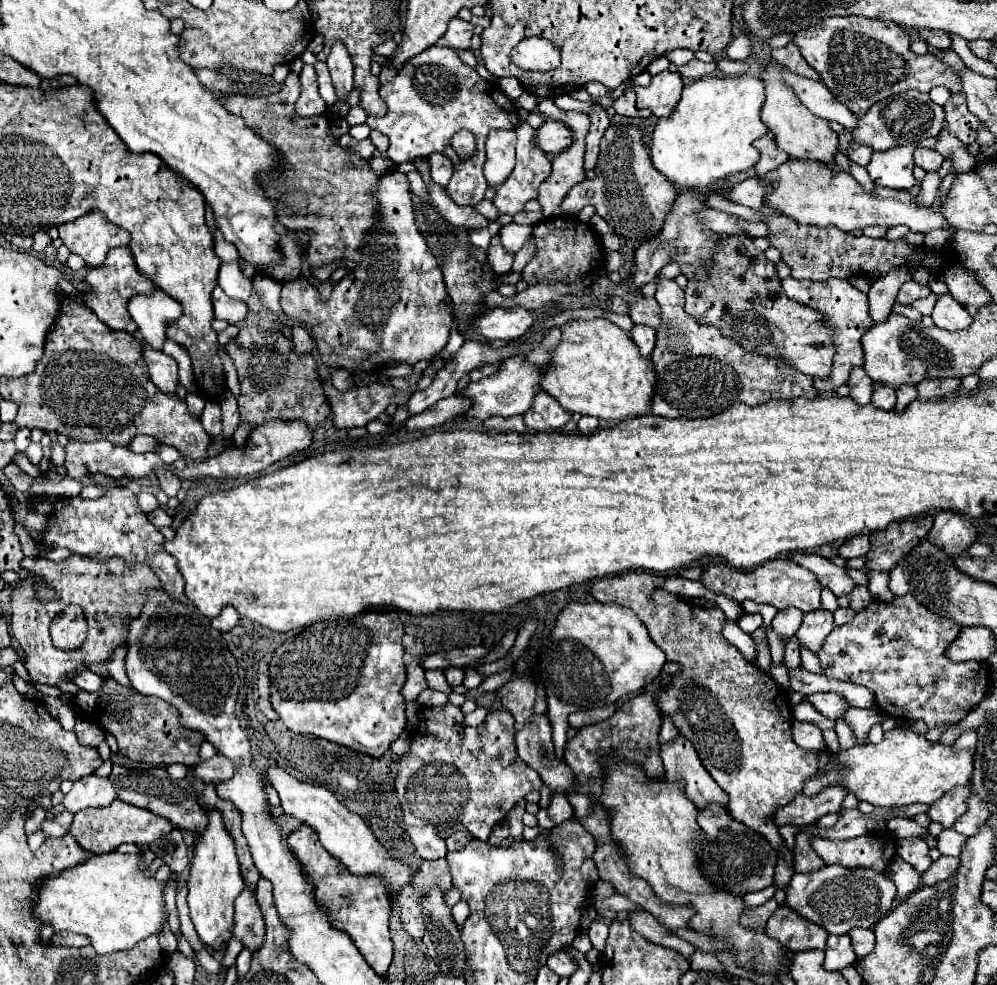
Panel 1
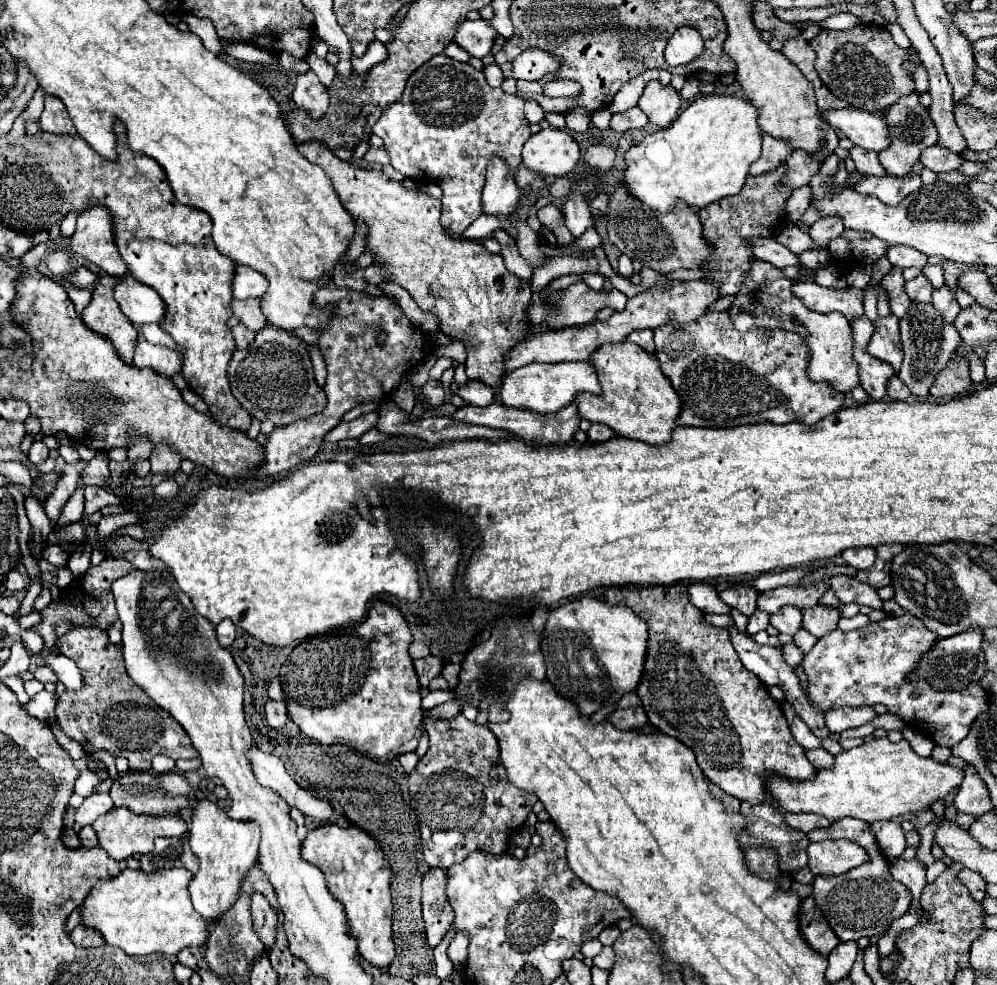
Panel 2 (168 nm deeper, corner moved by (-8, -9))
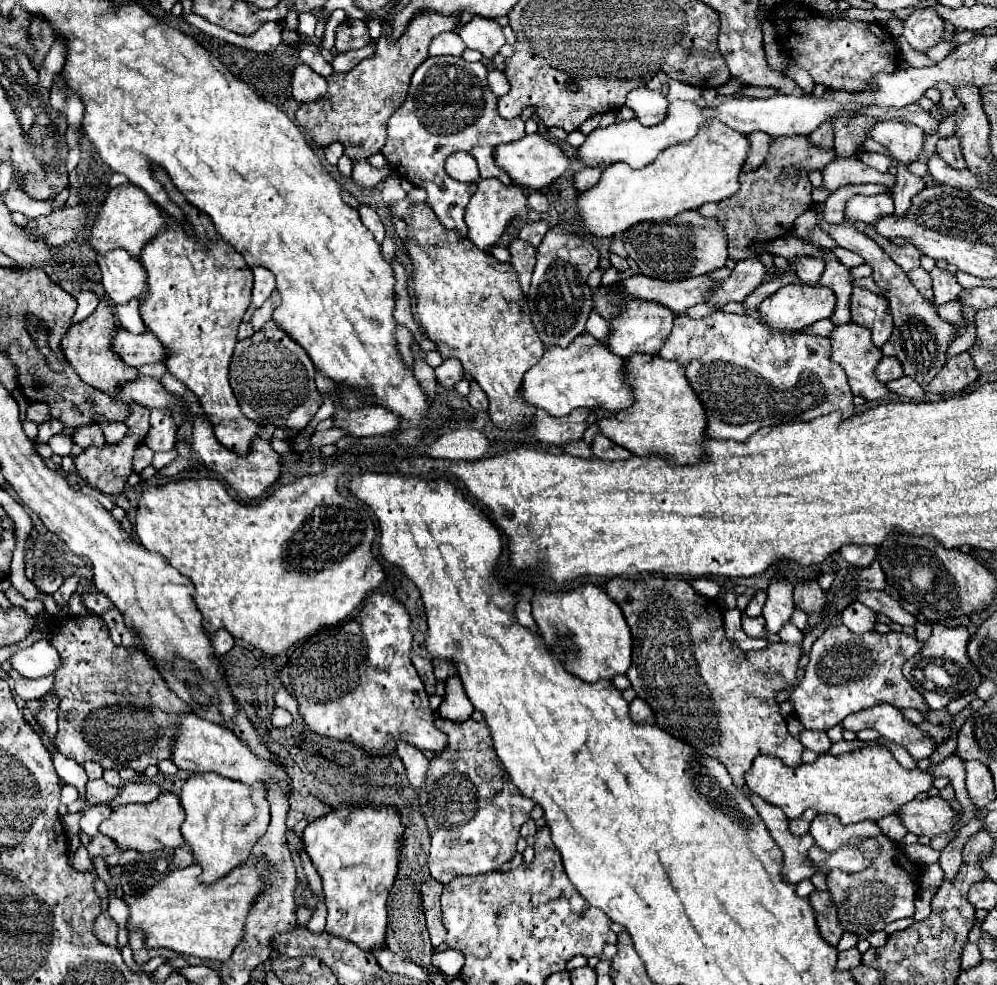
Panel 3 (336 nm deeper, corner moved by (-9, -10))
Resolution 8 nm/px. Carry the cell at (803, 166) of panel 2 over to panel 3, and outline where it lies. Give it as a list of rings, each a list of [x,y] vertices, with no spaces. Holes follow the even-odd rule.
[[[824,121],[814,133],[810,133],[810,143],[814,147],[822,147],[822,149],[832,149],[834,145],[834,131],[832,131],[832,125],[828,121]]]

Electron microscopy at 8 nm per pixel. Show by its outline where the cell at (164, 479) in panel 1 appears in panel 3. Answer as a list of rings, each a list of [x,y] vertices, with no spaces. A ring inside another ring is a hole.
[[[152,409],[150,413],[150,429],[144,439],[144,443],[154,451],[154,453],[164,453],[176,449],[176,421],[170,411],[162,409]]]

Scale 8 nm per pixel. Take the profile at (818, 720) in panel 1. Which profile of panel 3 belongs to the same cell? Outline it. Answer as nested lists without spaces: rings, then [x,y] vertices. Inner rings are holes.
[[[806,729],[806,731],[800,733],[800,741],[802,741],[802,745],[806,749],[812,749],[818,755],[826,753],[830,749],[830,745],[832,745],[832,741],[828,739],[828,735],[824,731],[808,731]]]

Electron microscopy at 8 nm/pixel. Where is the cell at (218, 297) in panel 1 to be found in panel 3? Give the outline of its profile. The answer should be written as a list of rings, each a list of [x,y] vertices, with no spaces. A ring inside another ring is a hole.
[[[274,291],[274,293],[270,295],[270,299],[268,299],[262,307],[258,307],[258,309],[254,311],[254,315],[252,315],[252,319],[250,319],[254,331],[262,329],[262,325],[272,319],[272,313],[274,313],[274,309],[276,309],[278,305],[280,305],[280,295]]]

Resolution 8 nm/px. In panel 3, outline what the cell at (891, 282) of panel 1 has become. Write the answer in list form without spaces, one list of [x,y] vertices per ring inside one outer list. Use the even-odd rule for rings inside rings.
[[[882,357],[876,365],[876,377],[880,383],[888,383],[892,379],[900,379],[904,375],[904,369],[896,357]]]

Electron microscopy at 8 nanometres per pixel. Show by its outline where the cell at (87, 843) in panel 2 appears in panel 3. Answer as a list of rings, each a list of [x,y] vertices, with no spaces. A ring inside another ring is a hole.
[[[102,833],[94,835],[94,837],[90,839],[90,843],[88,843],[86,849],[88,849],[90,857],[96,857],[96,855],[106,857],[106,855],[112,855],[112,853],[122,853],[122,849],[118,849],[118,847],[114,845],[114,841],[110,841],[110,837],[106,837],[106,835],[102,835]]]

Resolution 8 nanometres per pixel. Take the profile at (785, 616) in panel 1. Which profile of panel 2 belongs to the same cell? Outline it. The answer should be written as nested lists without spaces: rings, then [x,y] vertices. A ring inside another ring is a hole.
[[[785,606],[781,608],[781,612],[769,616],[769,624],[779,632],[787,632],[793,636],[801,628],[801,610],[793,606]]]

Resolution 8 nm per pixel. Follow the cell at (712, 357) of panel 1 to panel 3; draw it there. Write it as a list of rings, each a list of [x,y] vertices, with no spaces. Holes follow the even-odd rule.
[[[718,311],[706,319],[692,319],[686,317],[686,315],[676,315],[674,319],[674,327],[664,343],[664,347],[660,349],[660,355],[664,359],[670,359],[670,361],[678,361],[684,371],[686,371],[686,379],[690,383],[690,387],[694,389],[696,397],[700,399],[704,411],[706,411],[706,437],[712,437],[712,439],[732,439],[732,441],[746,441],[752,433],[756,433],[758,429],[762,427],[772,427],[772,425],[782,425],[782,423],[792,423],[792,421],[812,421],[816,417],[822,417],[822,415],[828,415],[828,413],[834,413],[838,411],[844,419],[852,417],[854,415],[854,403],[852,403],[852,397],[850,397],[850,403],[848,403],[848,385],[846,385],[846,373],[842,373],[842,367],[834,361],[830,361],[830,341],[828,337],[816,337],[816,335],[804,335],[804,333],[782,333],[778,329],[772,329],[760,321],[754,321],[752,317],[746,317],[746,315],[732,315],[732,313],[724,313],[724,311]]]

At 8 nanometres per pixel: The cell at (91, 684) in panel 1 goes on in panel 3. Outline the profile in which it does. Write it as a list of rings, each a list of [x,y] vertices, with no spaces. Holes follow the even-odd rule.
[[[38,641],[32,647],[12,655],[10,663],[24,677],[40,679],[56,673],[58,667],[62,665],[62,659],[60,659],[60,653],[48,641]]]

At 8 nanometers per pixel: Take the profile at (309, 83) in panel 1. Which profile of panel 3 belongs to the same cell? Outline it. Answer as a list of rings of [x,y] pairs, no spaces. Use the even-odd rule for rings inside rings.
[[[298,65],[292,75],[292,95],[298,103],[316,103],[326,95],[328,83],[308,65]]]

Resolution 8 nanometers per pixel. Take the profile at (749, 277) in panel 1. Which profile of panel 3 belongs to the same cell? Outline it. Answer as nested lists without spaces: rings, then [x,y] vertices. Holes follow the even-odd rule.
[[[848,321],[844,325],[834,325],[834,329],[830,333],[830,343],[832,343],[830,359],[834,363],[838,363],[846,371],[852,395],[862,395],[868,401],[882,399],[884,395],[888,395],[886,385],[880,383],[880,381],[876,381],[876,375],[874,375],[874,369],[876,369],[878,361],[882,359],[882,351],[872,345],[870,331],[866,327],[860,327],[856,323],[852,323],[852,321]]]

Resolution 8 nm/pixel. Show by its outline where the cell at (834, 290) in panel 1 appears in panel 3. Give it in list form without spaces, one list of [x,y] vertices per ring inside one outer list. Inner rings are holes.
[[[784,285],[780,287],[772,297],[764,299],[760,303],[760,313],[766,319],[766,325],[778,329],[778,331],[796,331],[800,327],[806,327],[810,323],[816,323],[820,319],[830,319],[836,307],[836,295],[830,287],[810,287],[810,285]]]

